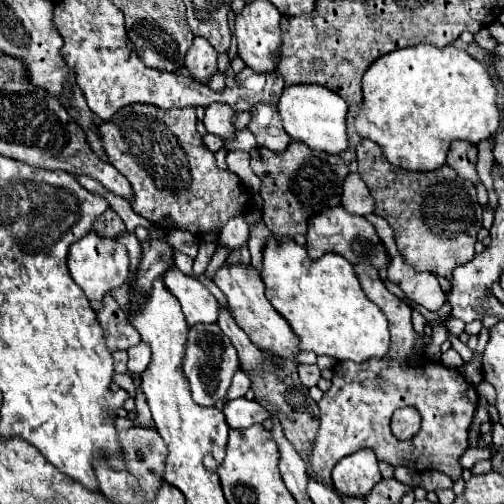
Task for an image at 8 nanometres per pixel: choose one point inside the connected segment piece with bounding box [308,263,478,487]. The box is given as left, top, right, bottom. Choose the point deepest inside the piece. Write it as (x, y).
(355, 412)

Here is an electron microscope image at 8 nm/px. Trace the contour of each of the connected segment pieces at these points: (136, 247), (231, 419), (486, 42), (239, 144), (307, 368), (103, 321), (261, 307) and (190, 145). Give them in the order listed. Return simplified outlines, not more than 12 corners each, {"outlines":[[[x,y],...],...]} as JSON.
{"outlines":[[[134,233],[116,239],[128,249],[130,277],[136,271],[136,263],[142,251]],[[244,397],[224,407],[230,429],[246,429],[270,417],[260,403]],[[486,27],[474,33],[474,41],[486,49],[494,51],[496,41]],[[248,129],[236,131],[224,141],[226,151],[250,151],[256,145]],[[298,365],[300,381],[314,387],[320,379],[318,365]],[[108,293],[96,319],[108,351],[130,349],[140,335]],[[222,265],[212,281],[252,343],[298,353],[292,329],[264,295],[260,273]],[[132,105],[98,129],[150,223],[202,237],[246,211],[194,107]]]}

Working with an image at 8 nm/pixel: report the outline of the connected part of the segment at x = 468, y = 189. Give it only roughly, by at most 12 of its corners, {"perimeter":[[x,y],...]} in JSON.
{"perimeter":[[362,139],[358,173],[414,271],[450,279],[482,229],[448,165],[392,167]]}

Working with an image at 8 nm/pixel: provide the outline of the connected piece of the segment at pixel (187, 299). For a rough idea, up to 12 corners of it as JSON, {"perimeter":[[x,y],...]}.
{"perimeter":[[172,267],[164,287],[188,325],[216,323],[218,301],[198,279]]}

